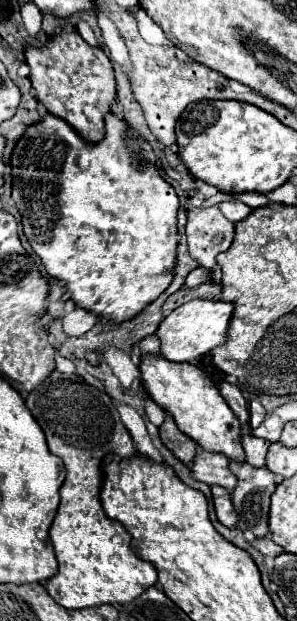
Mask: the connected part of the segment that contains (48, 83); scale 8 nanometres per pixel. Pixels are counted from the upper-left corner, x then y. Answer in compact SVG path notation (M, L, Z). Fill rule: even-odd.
M60 32L50 36L42 48L26 46L24 54L36 100L40 100L48 112L54 112L54 116L62 116L86 140L100 142L104 136L104 114L116 98L114 68L106 52L90 46L78 32Z

